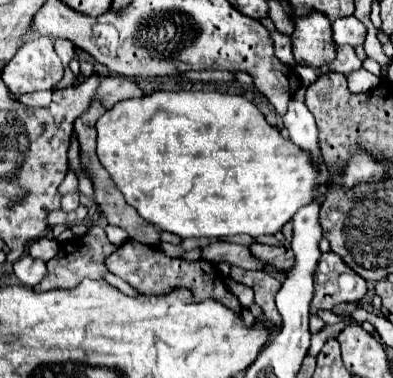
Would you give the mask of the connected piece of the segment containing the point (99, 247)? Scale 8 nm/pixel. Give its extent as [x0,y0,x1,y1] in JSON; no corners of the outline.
[33,226,117,292]

